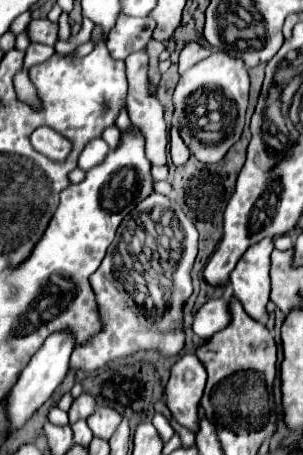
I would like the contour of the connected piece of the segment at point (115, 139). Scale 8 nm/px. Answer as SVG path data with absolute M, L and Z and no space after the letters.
M115 124L107 126L107 130L103 130L103 134L101 134L101 138L111 146L111 150L117 148L117 144L119 144L119 136L121 136L121 132L119 132L119 128L117 128Z

